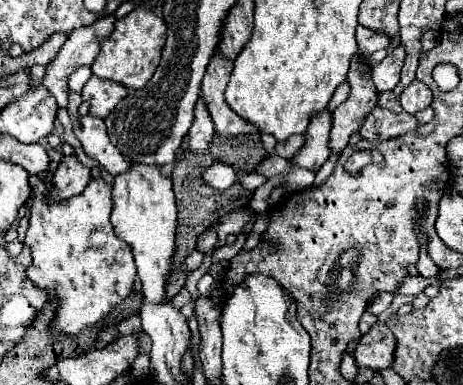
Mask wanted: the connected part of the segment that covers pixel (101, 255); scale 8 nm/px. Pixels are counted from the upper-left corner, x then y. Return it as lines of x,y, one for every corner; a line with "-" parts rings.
101,177
91,179
83,193
49,203
45,189
35,189
25,245
31,247
33,263
27,277
59,299
59,313
53,321
55,333
75,335
87,325
105,319
119,305
135,283
135,263
131,247
121,241
111,227
111,185

